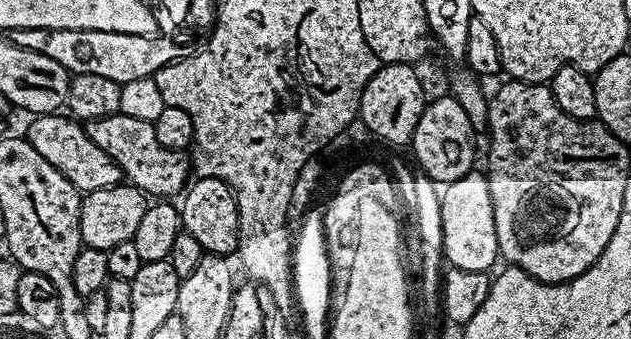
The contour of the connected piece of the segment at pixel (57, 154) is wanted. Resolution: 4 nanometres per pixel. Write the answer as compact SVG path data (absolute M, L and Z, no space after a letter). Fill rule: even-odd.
M61 113L39 114L34 122L24 131L26 141L60 171L79 192L89 192L119 185L124 175L116 163L110 159L108 152L100 148L91 140L89 133L73 117L61 118Z

